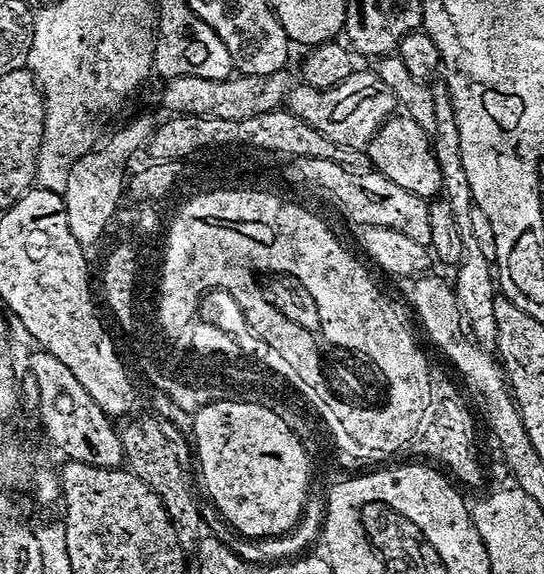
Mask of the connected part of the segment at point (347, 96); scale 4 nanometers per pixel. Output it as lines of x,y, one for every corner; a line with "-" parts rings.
372,69
360,70
351,73
341,83
325,89
306,84
294,85
287,95
287,108
337,147
350,146
353,150
364,151
382,122
394,113
395,101
387,84
377,73

